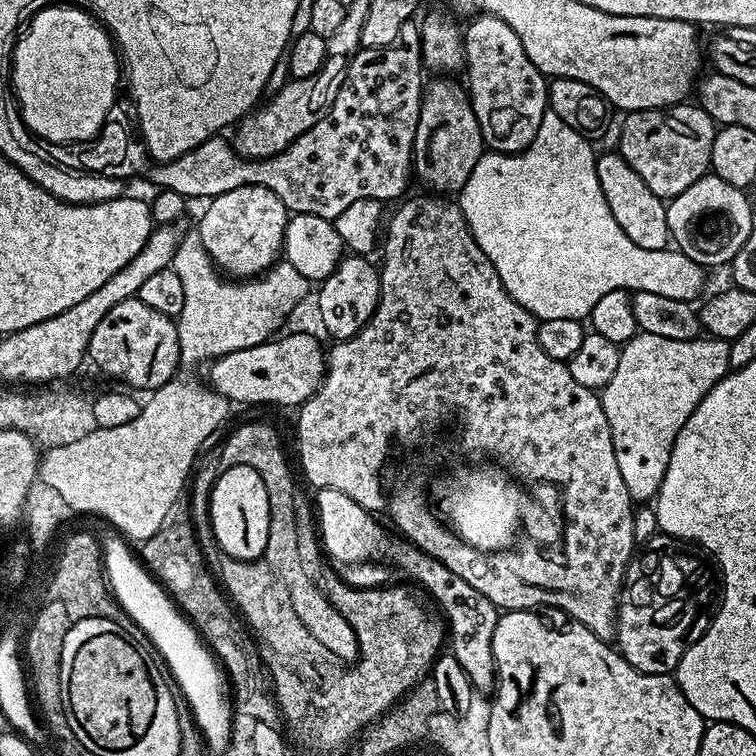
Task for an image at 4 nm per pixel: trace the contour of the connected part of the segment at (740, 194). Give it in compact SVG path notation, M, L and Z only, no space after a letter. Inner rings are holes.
M714 174L698 178L694 186L686 186L682 194L667 201L666 222L671 243L679 252L686 254L686 258L704 265L705 269L712 270L719 264L731 265L734 254L742 250L754 226L748 195L745 189L730 186L730 182Z

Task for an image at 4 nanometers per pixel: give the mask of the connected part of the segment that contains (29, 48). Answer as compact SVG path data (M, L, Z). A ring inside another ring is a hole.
M50 6L36 13L30 24L17 37L10 66L10 82L18 114L37 139L45 143L84 144L100 132L111 115L122 76L118 50L108 30L83 7Z

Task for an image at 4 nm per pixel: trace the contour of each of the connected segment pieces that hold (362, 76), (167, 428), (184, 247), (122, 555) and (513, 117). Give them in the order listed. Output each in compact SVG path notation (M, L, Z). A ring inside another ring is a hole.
M409 22L402 26L398 38L394 38L390 46L361 48L357 52L342 82L342 90L338 90L338 98L334 98L334 106L330 106L328 113L310 130L306 130L306 134L294 138L286 150L265 160L249 160L247 156L239 156L231 141L221 134L210 137L201 146L176 159L151 165L148 179L157 189L178 192L187 200L209 200L218 194L226 194L226 190L238 190L238 186L266 186L266 190L278 194L289 213L318 214L318 218L333 222L353 202L399 201L408 188L408 175L411 177L414 172L412 151L420 117L420 98L426 87L424 76L425 66L420 59L420 29L415 23Z
M173 378L161 388L155 389L149 395L152 397L143 401L135 423L109 432L97 432L74 448L62 448L51 455L40 457L44 464L45 479L48 484L56 484L56 488L60 488L65 500L71 501L77 508L90 508L92 516L96 518L102 510L106 510L106 514L122 514L120 520L112 516L107 523L113 529L122 526L122 534L126 530L132 530L127 537L132 542L138 542L142 536L148 537L157 524L162 524L162 518L166 518L170 506L181 499L180 491L183 488L185 491L193 475L192 463L195 462L200 447L223 426L224 419L228 416L230 402L225 396L212 391L207 383L180 379Z
M196 230L183 233L170 267L182 278L182 314L176 320L176 329L180 339L180 362L184 366L204 366L234 350L246 350L273 339L281 331L284 319L299 306L300 299L310 288L309 280L302 278L302 274L283 258L255 278L225 278L202 246Z
M112 534L108 541L103 541L102 561L103 570L106 573L107 587L110 589L116 604L152 640L153 646L160 652L161 661L167 663L169 669L173 672L176 683L181 688L185 699L188 700L189 706L192 708L193 718L196 719L196 724L203 736L207 751L209 753L218 752L218 754L224 754L228 743L231 742L233 717L233 709L230 707L230 700L226 695L225 673L222 671L216 657L209 652L208 645L201 640L199 632L192 627L188 617L176 607L172 597L164 591L160 581L137 559L133 549L131 552L127 546L129 547L116 534Z
M488 13L473 17L464 28L464 75L466 74L466 91L472 99L474 118L478 118L480 133L485 145L493 152L525 152L538 134L542 118L550 110L548 107L549 81L534 66L522 47L518 34L500 18Z

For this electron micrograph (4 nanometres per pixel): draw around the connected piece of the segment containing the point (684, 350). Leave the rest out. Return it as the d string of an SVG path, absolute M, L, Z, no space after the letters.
M637 331L636 335L620 349L618 366L614 369L614 378L606 382L606 386L599 393L602 402L602 410L606 410L606 422L610 422L610 438L614 438L614 458L618 462L618 470L622 474L622 482L626 482L626 490L630 490L633 501L648 502L655 497L656 492L662 486L662 478L666 478L666 466L670 466L670 450L674 446L674 438L678 438L678 430L686 426L686 418L694 414L698 402L706 398L708 391L716 385L723 376L730 371L730 343L727 340L715 338L697 338L695 340L675 340L674 338L662 338L659 334L646 334Z

